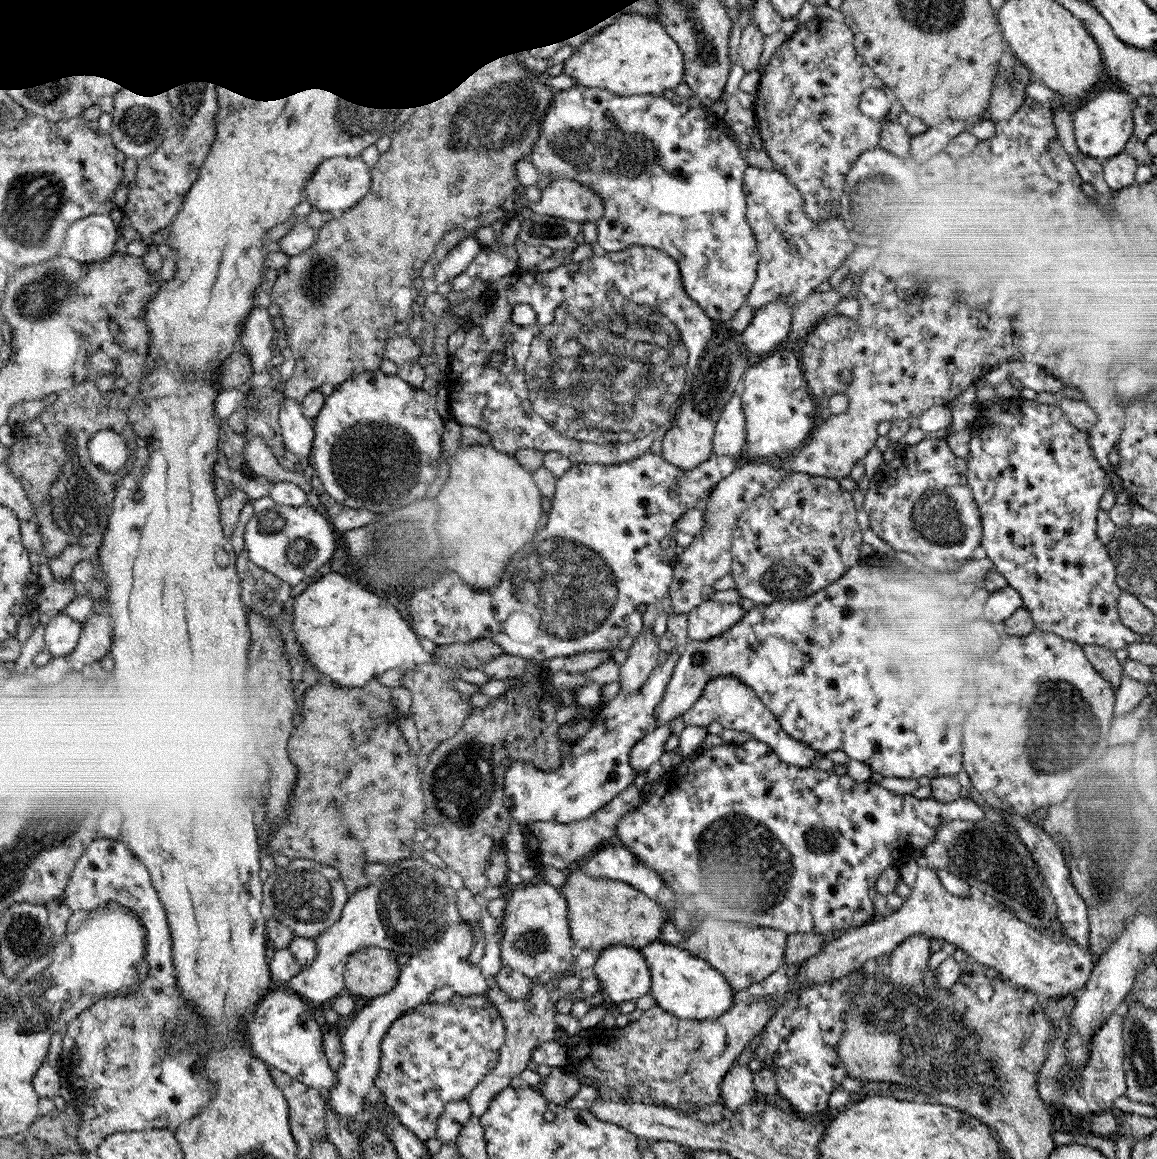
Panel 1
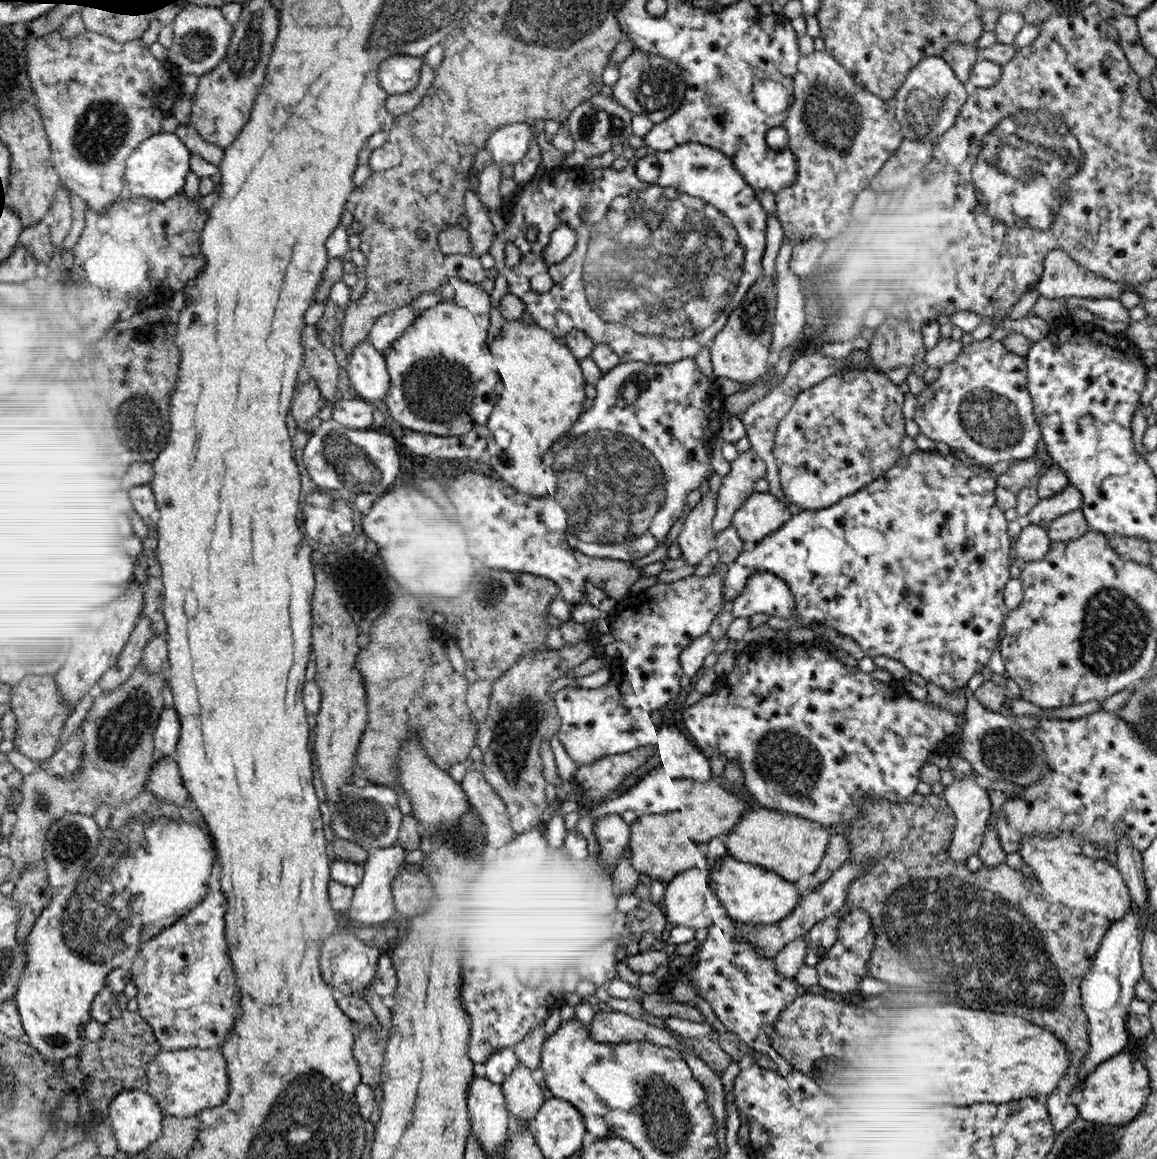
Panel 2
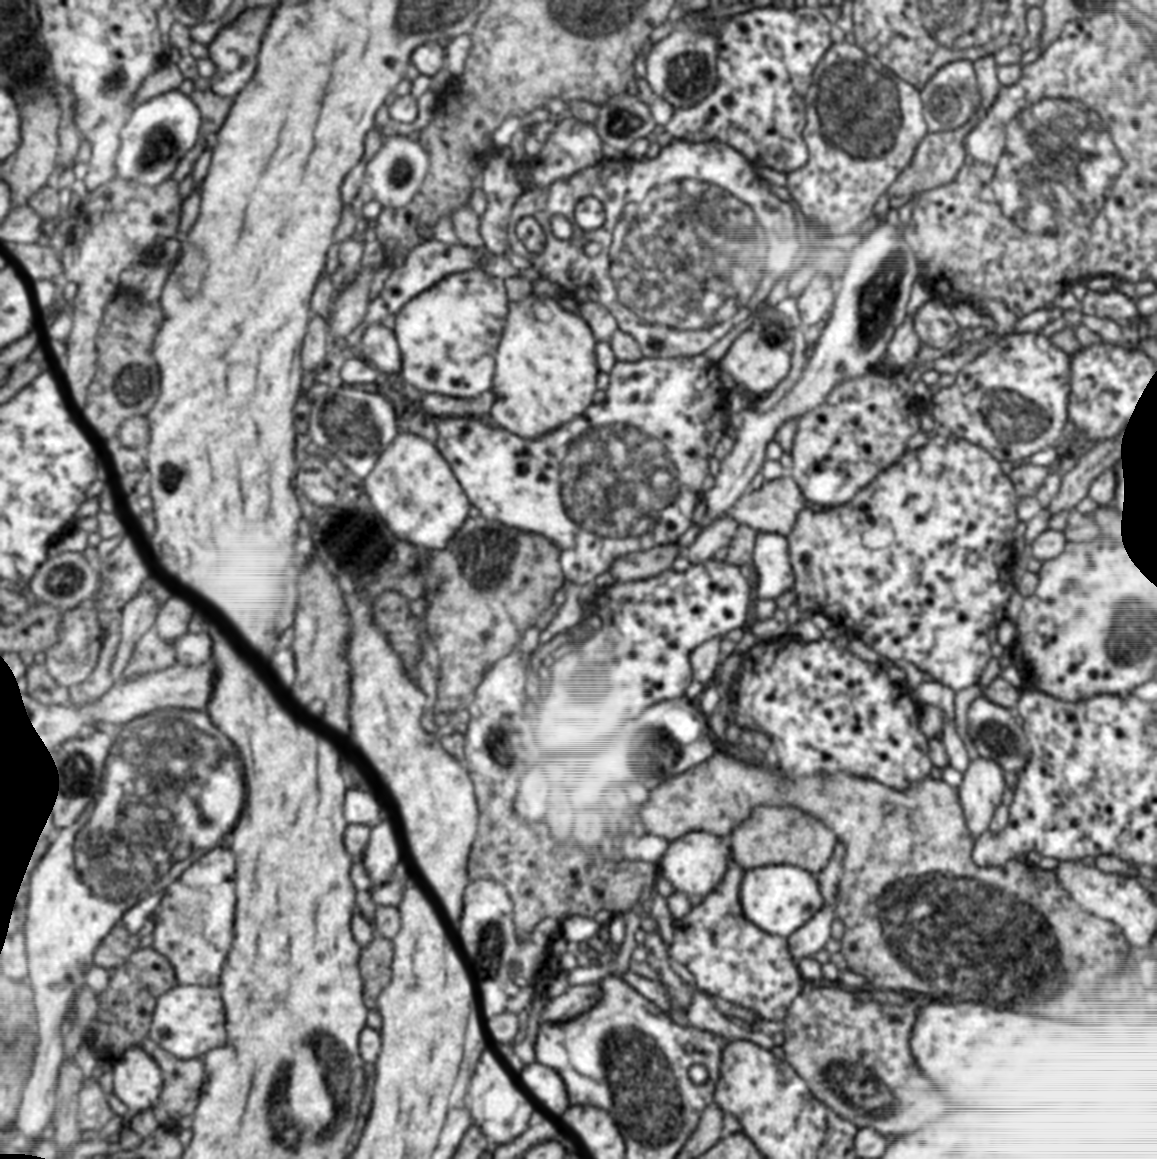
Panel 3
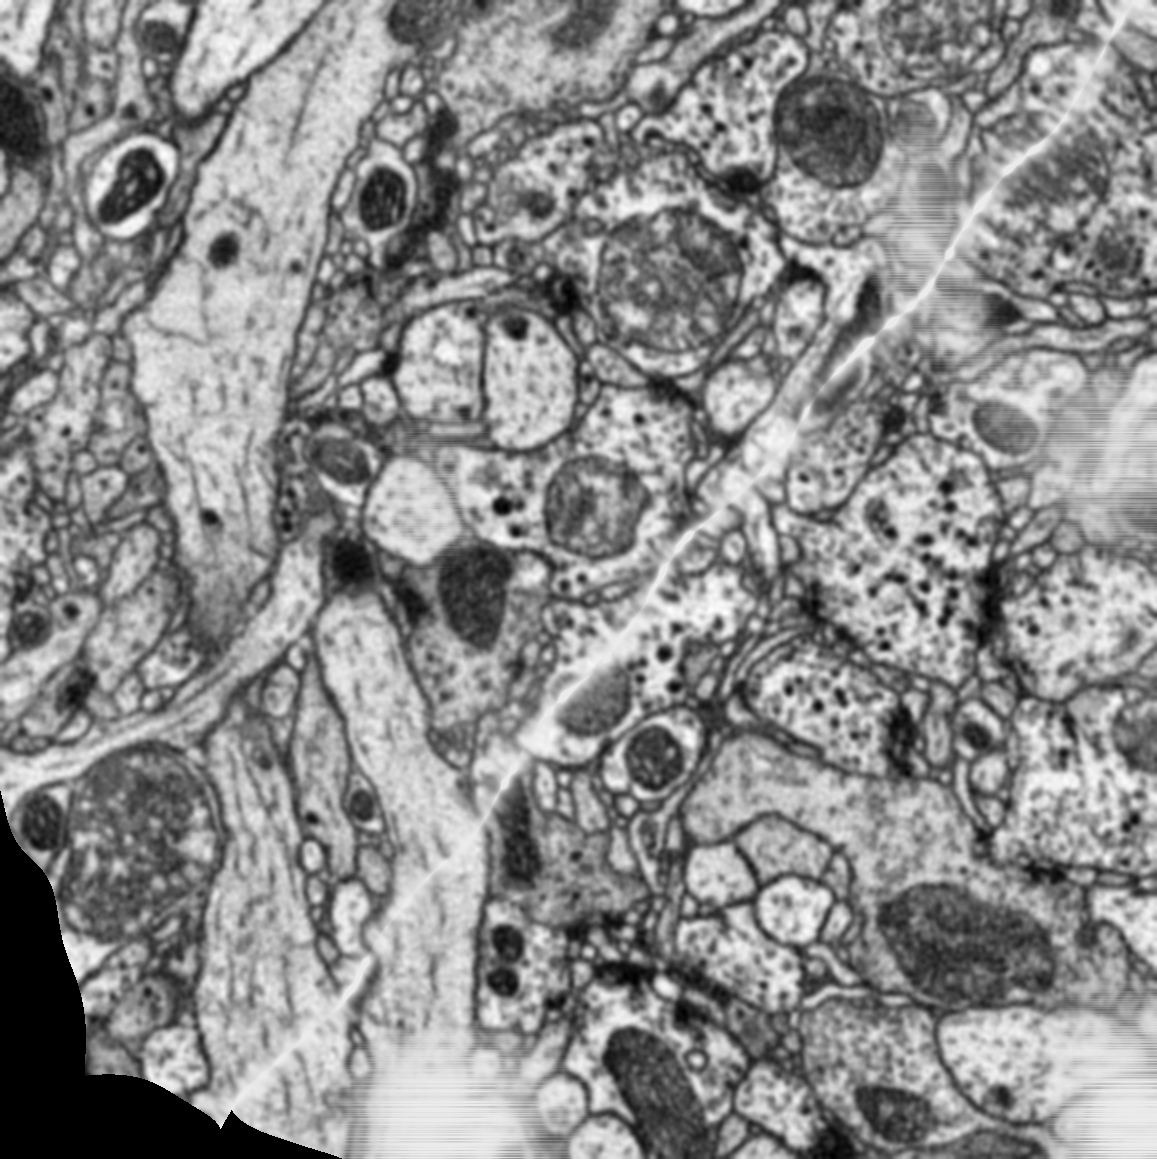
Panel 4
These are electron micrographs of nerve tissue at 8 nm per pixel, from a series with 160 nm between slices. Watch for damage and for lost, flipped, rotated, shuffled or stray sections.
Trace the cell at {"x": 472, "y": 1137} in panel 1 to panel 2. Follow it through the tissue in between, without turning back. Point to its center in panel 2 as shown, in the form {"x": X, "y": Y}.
{"x": 525, "y": 1097}

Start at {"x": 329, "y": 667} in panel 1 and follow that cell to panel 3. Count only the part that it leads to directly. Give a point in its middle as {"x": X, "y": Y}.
{"x": 415, "y": 487}

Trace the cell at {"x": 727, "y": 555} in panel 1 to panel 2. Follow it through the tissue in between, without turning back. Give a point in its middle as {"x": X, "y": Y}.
{"x": 748, "y": 469}

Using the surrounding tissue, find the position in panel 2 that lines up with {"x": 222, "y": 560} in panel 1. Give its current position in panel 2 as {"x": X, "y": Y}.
{"x": 285, "y": 484}

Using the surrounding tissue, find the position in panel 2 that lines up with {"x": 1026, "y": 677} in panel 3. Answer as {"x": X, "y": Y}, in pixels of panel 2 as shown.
{"x": 1012, "y": 677}

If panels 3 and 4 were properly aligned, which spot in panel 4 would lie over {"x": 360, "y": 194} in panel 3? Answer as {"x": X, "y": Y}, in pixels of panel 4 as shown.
{"x": 344, "y": 223}

